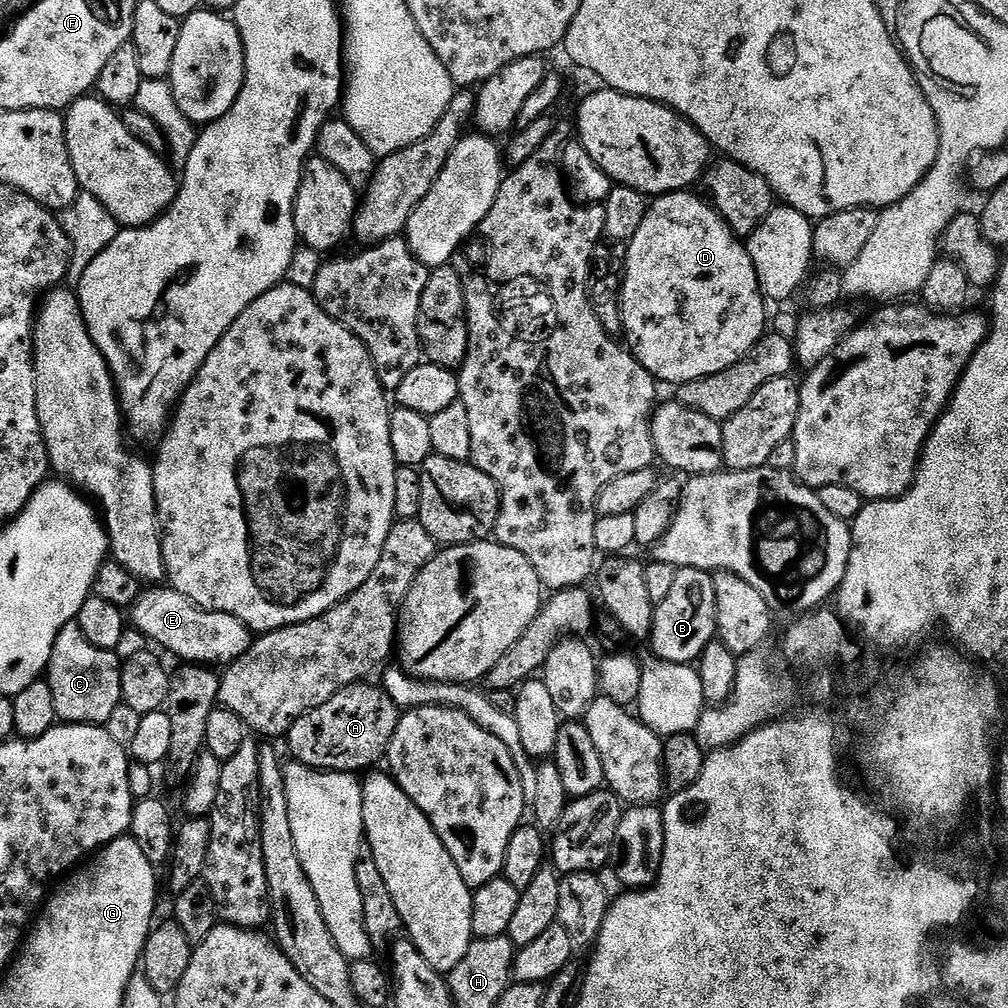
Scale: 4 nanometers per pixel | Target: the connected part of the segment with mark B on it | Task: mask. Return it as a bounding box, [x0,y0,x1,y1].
[650,568,717,664]

